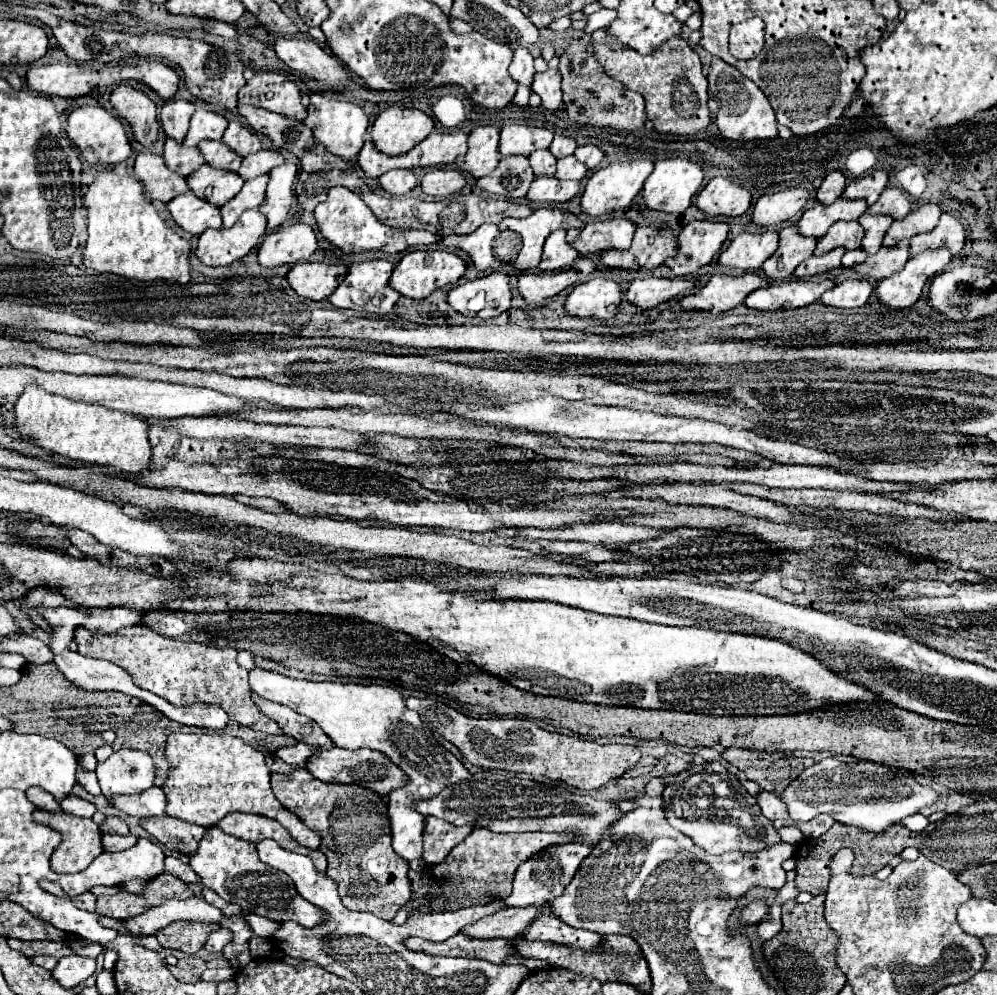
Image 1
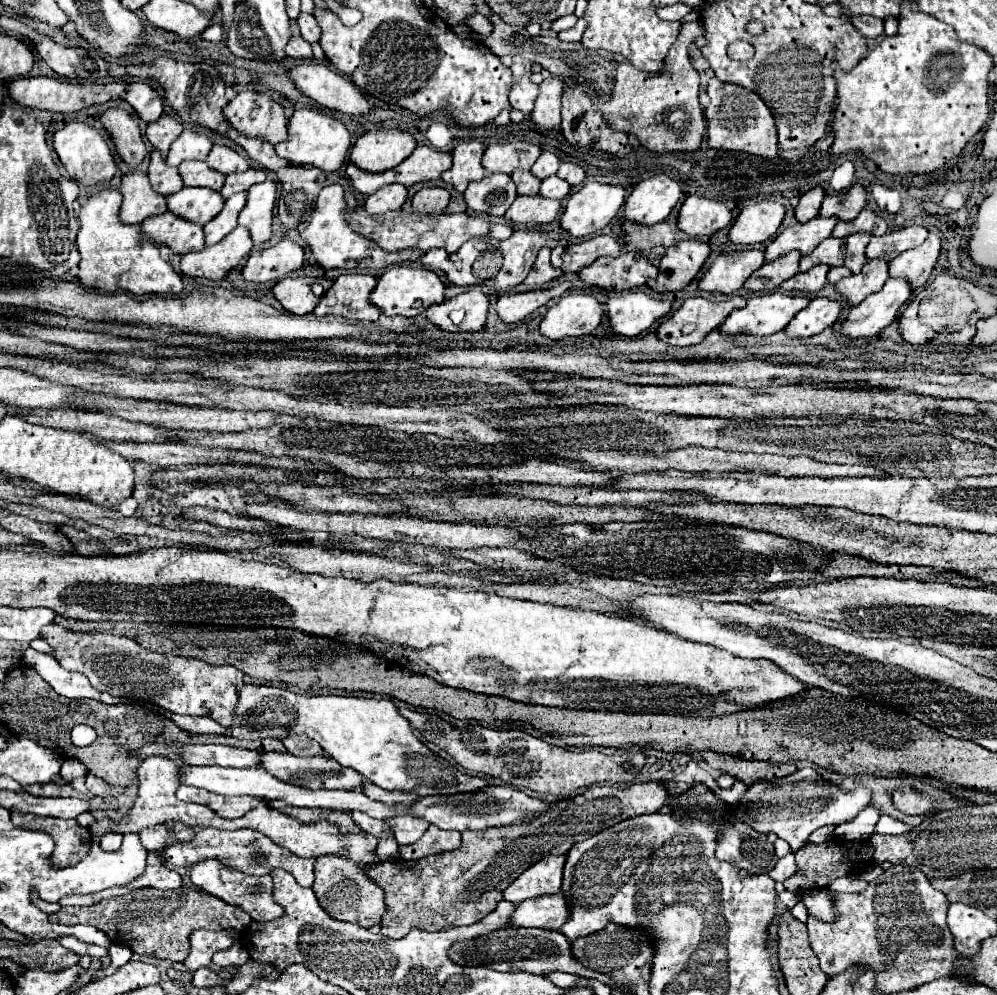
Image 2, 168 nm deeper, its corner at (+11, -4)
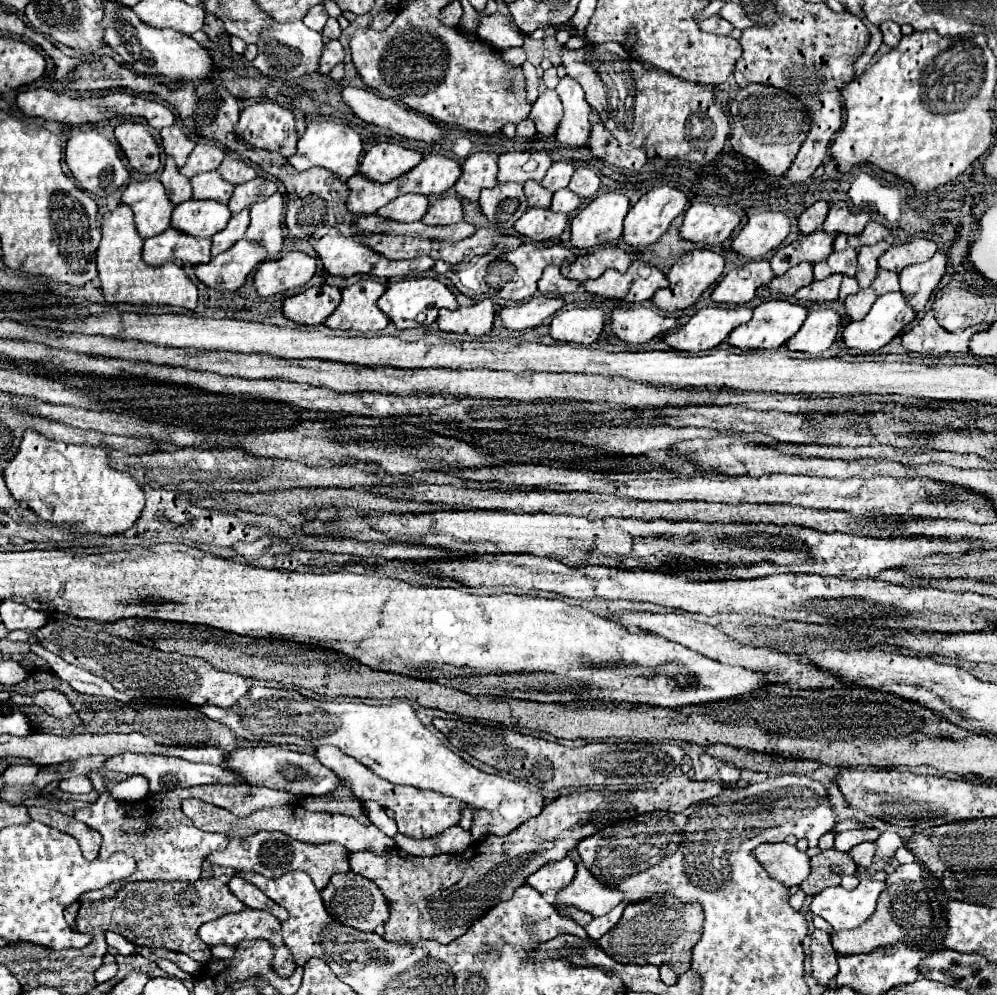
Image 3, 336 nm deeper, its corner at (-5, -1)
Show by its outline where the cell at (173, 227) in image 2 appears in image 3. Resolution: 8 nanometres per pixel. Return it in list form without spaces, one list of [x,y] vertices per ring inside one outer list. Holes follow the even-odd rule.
[[[168,227],[166,231],[148,237],[144,241],[144,253],[142,259],[148,265],[160,265],[166,261],[174,261],[174,263],[192,263],[192,265],[200,265],[200,263],[208,263],[210,261],[210,247],[212,247],[212,239],[206,237],[192,237],[188,233],[182,233],[174,227]]]

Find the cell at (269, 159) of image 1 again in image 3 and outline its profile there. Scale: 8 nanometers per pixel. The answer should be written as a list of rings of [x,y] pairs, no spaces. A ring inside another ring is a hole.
[[[256,177],[252,181],[236,185],[228,201],[228,207],[232,213],[240,213],[240,209],[254,205],[256,201],[262,201],[264,197],[270,197],[272,193],[276,193],[276,181],[266,179],[266,177]]]

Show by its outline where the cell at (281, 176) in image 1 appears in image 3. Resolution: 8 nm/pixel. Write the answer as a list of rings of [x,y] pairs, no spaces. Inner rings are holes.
[[[280,193],[254,203],[254,207],[250,209],[250,227],[246,237],[260,241],[268,251],[268,259],[274,259],[276,253],[282,249],[282,219],[284,199]]]

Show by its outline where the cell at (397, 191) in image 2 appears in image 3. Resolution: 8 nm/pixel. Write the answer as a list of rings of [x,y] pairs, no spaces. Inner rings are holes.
[[[406,193],[396,197],[394,201],[390,201],[388,205],[384,205],[382,209],[378,209],[378,215],[386,217],[386,219],[394,219],[394,221],[418,221],[422,219],[422,215],[428,209],[428,201],[424,195],[418,193]]]

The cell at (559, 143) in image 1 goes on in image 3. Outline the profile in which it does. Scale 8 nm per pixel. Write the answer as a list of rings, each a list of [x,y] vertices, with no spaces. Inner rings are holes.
[[[554,161],[546,173],[546,177],[542,179],[542,185],[546,189],[550,189],[552,193],[566,187],[570,183],[570,177],[574,173],[574,165],[568,161]]]

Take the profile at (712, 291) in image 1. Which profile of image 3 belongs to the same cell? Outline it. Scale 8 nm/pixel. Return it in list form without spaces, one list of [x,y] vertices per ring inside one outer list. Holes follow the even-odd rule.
[[[702,307],[690,321],[664,335],[664,341],[672,349],[698,353],[720,345],[732,329],[752,319],[752,309],[748,307]]]

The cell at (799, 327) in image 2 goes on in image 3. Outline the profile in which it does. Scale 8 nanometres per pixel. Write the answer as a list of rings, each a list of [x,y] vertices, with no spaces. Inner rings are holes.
[[[818,307],[810,311],[800,331],[794,337],[790,337],[786,345],[792,351],[806,351],[812,357],[818,357],[834,343],[840,327],[842,327],[842,315],[836,309]]]

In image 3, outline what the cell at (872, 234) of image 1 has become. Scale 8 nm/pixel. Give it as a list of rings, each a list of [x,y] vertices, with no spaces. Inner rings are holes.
[[[882,239],[876,245],[864,245],[858,251],[858,271],[856,271],[856,279],[858,279],[860,287],[868,287],[872,283],[872,279],[876,277],[876,271],[878,271],[878,257],[888,247],[890,247],[890,243],[886,239]]]

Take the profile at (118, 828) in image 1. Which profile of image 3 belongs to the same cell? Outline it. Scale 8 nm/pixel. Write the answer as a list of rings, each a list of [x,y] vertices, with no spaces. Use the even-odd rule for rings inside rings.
[[[258,831],[248,837],[232,837],[224,851],[214,851],[206,857],[206,861],[214,865],[226,865],[234,871],[254,871],[268,879],[276,879],[288,871],[300,869],[306,871],[314,885],[322,891],[334,873],[348,871],[348,851],[340,845],[308,845],[302,841],[294,841],[292,837],[280,831]]]

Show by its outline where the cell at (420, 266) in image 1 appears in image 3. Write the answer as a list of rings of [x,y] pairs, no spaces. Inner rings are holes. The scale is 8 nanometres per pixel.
[[[414,277],[414,279],[400,279],[400,281],[388,285],[386,293],[378,299],[378,307],[392,319],[392,323],[398,329],[410,329],[410,327],[416,327],[416,315],[418,313],[426,313],[428,325],[430,325],[432,321],[436,321],[440,309],[456,309],[458,303],[456,303],[454,293],[444,283],[440,283],[438,279]]]

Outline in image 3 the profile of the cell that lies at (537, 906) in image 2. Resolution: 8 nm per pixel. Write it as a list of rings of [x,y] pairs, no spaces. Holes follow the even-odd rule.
[[[572,849],[568,853],[574,861],[576,861],[576,877],[574,881],[560,889],[556,895],[552,895],[550,903],[556,907],[556,905],[570,905],[570,907],[576,907],[578,911],[584,911],[584,913],[590,913],[592,917],[600,917],[600,915],[606,915],[622,897],[620,891],[614,891],[614,889],[608,889],[606,885],[600,885],[582,865],[580,861],[580,855],[576,849]]]

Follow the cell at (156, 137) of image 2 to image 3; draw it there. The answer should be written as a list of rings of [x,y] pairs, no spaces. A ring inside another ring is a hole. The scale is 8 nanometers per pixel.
[[[170,125],[170,127],[164,127],[160,131],[162,135],[162,145],[164,145],[164,151],[166,155],[172,155],[176,159],[176,165],[182,167],[190,155],[190,151],[194,149],[196,141],[194,137],[188,137],[184,135],[184,131],[178,127],[178,125]]]

